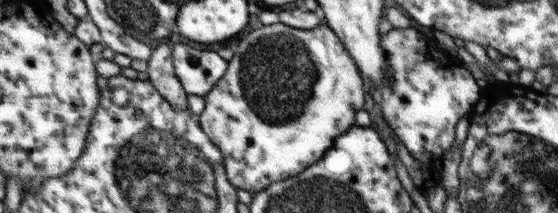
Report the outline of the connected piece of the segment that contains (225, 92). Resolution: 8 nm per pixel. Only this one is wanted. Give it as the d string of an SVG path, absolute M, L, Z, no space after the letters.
M322 22L310 30L270 24L250 32L240 42L224 76L204 96L204 110L196 119L210 142L220 149L230 184L257 193L273 182L304 172L324 157L335 138L355 124L355 114L364 104L362 82L355 60L328 24Z

